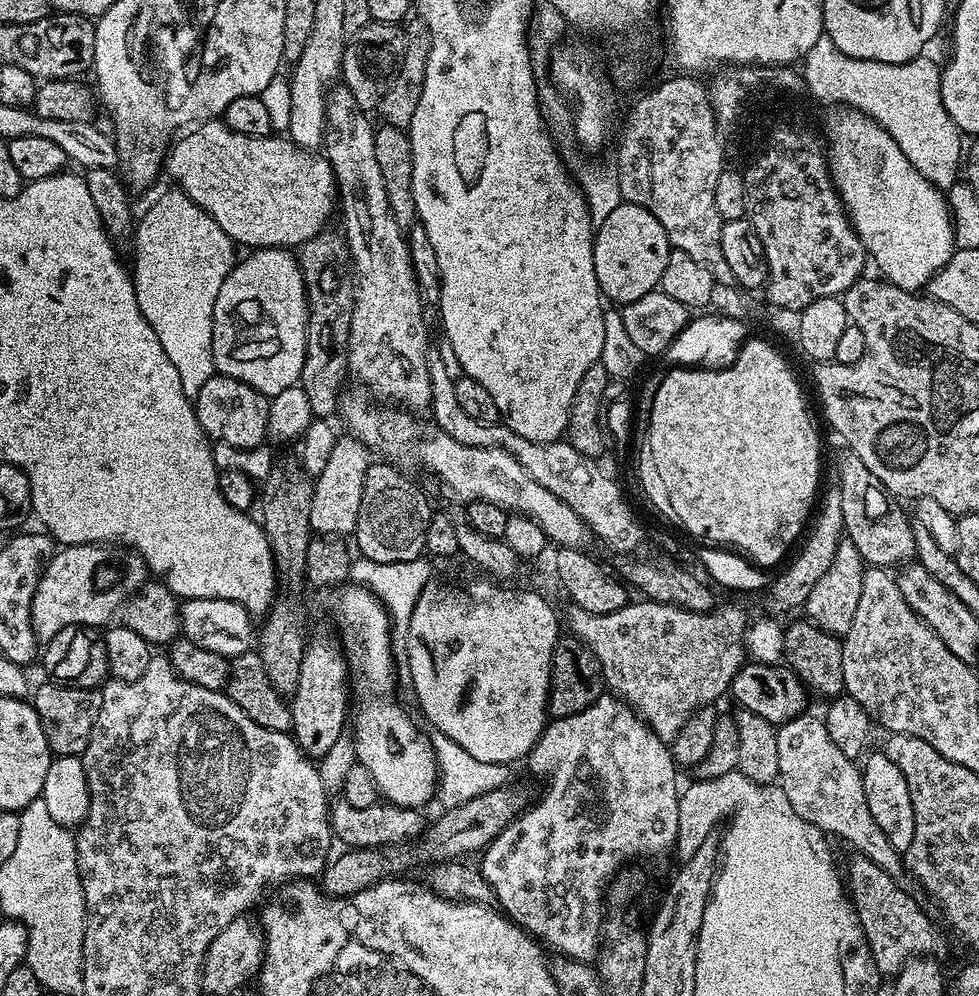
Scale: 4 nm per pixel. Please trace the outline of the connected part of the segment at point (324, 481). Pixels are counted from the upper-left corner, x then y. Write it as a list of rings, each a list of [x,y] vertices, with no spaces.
[[[337,435],[334,450],[330,450],[329,461],[322,469],[322,474],[314,478],[310,504],[310,526],[313,533],[324,538],[348,538],[355,533],[369,463],[370,449],[357,436]]]

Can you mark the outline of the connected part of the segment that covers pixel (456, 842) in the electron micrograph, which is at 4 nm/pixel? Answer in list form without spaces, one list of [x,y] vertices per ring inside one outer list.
[[[505,782],[501,788],[480,794],[466,802],[441,811],[441,816],[425,829],[415,842],[387,844],[377,848],[344,850],[340,857],[333,859],[322,873],[322,887],[329,896],[353,896],[358,890],[373,888],[379,880],[408,874],[412,863],[417,860],[423,866],[440,864],[443,860],[464,858],[467,852],[487,848],[488,844],[507,826],[515,816],[521,816],[529,807],[528,792],[520,784]]]

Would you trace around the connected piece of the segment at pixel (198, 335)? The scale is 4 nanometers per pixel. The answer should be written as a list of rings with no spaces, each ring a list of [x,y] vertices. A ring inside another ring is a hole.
[[[173,190],[173,192],[164,192],[148,209],[144,212],[144,217],[137,219],[134,224],[134,241],[136,240],[136,272],[131,273],[132,285],[136,287],[136,297],[138,298],[138,306],[142,310],[142,314],[146,318],[146,322],[150,322],[150,326],[154,330],[154,334],[158,334],[158,342],[162,344],[162,350],[166,352],[166,358],[170,358],[171,365],[174,370],[178,370],[178,379],[182,381],[182,390],[190,398],[195,398],[198,390],[202,390],[202,385],[210,382],[210,378],[217,375],[214,366],[214,350],[212,343],[214,342],[214,301],[218,299],[218,290],[222,290],[222,282],[226,282],[226,274],[236,263],[238,259],[237,245],[226,234],[226,230],[222,230],[222,226],[218,226],[218,222],[214,222],[214,218],[210,218],[210,214],[206,214],[200,205],[194,203],[186,193]]]

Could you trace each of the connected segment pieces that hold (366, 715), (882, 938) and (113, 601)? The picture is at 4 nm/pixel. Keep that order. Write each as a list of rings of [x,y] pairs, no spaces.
[[[349,583],[335,593],[336,620],[340,623],[339,643],[342,645],[348,662],[348,671],[351,679],[355,681],[354,696],[360,699],[360,709],[355,709],[354,724],[356,720],[356,759],[370,775],[378,786],[381,797],[387,803],[398,808],[423,809],[428,799],[435,797],[438,792],[438,773],[436,770],[436,751],[432,748],[431,739],[416,729],[412,716],[395,700],[392,695],[396,692],[396,664],[392,661],[394,649],[392,646],[392,623],[388,621],[386,610],[382,602],[373,592],[360,585]]]
[[[859,854],[852,856],[846,872],[846,891],[856,909],[864,937],[872,951],[872,962],[877,973],[895,977],[900,967],[914,956],[939,953],[944,940],[936,924],[920,909],[920,904],[907,892],[901,881],[890,878],[878,862]]]
[[[69,544],[61,547],[53,555],[44,568],[44,577],[38,582],[38,590],[34,590],[32,603],[32,625],[37,641],[50,641],[60,630],[67,627],[87,626],[99,629],[99,624],[107,625],[108,619],[115,617],[129,595],[135,593],[150,579],[148,565],[144,559],[123,546],[110,544]]]

